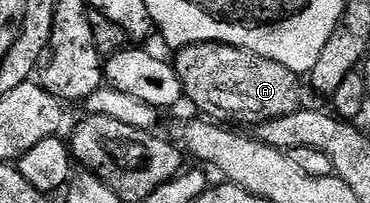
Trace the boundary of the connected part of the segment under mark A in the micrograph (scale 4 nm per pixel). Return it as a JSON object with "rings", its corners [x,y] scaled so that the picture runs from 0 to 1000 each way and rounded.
{"rings":[[[543,207],[530,227],[497,227],[465,286],[476,374],[492,419],[500,498],[535,542],[581,542],[614,606],[689,611],[778,571],[811,532],[805,502],[808,369],[768,315],[746,315],[635,227],[597,227],[589,207]]]}

